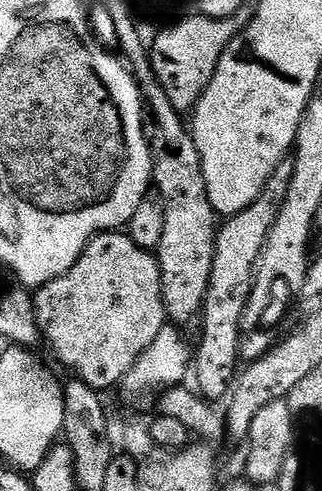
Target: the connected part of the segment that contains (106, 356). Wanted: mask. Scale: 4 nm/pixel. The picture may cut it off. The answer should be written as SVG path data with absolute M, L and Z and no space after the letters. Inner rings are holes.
M120 230L99 232L97 236L92 237L92 239L88 241L87 246L82 250L78 262L74 262L74 266L70 266L70 270L66 270L66 274L62 274L58 278L46 282L41 288L35 289L34 303L36 305L36 321L40 327L40 335L43 343L45 345L48 343L48 348L56 355L57 362L60 363L62 367L69 368L69 370L72 371L71 375L75 377L75 379L97 390L112 388L115 384L117 387L117 385L123 381L124 375L134 366L134 362L138 362L142 350L146 350L146 346L150 346L150 342L154 342L154 338L158 338L160 331L166 327L162 274L160 273L157 257L153 255L149 249L135 244L128 235Z

